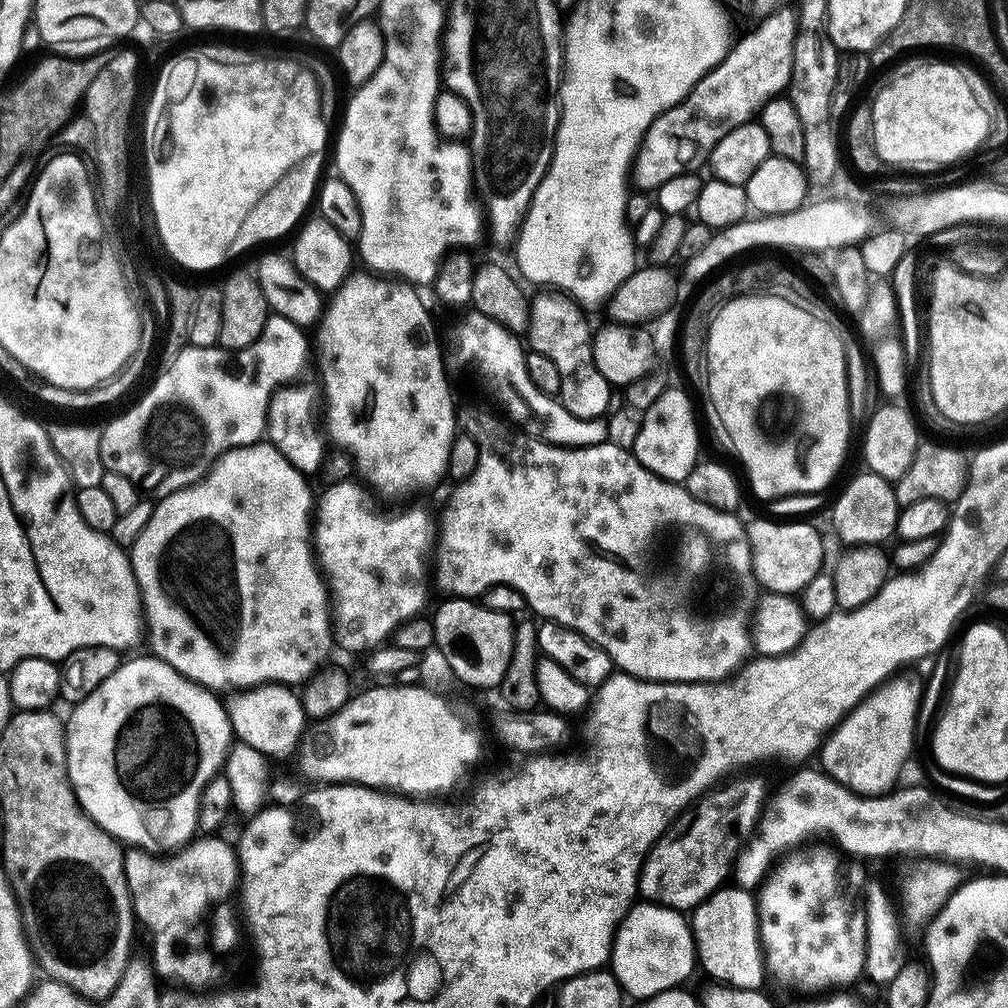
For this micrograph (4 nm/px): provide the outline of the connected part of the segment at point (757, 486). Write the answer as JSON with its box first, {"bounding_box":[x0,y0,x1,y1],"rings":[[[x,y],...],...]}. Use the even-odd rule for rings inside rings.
{"bounding_box":[706,294,854,502],"rings":[[[780,294],[735,295],[720,307],[716,317],[712,319],[708,334],[706,387],[708,386],[708,396],[712,399],[712,408],[716,411],[716,416],[720,419],[720,424],[724,427],[737,458],[744,463],[744,472],[748,475],[748,484],[752,487],[753,494],[765,502],[779,500],[782,496],[823,493],[825,491],[823,488],[835,478],[836,471],[839,470],[840,463],[848,452],[848,435],[854,427],[848,409],[845,343],[836,337],[834,329],[828,328],[826,321],[812,320],[811,314],[804,309],[807,307],[791,299],[788,300],[783,300]]]}

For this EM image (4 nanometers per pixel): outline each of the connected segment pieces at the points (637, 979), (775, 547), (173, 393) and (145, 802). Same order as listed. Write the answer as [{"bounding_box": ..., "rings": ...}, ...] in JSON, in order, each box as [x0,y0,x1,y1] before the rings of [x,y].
[{"bounding_box":[608,900,697,1000],"rings":[[[642,900],[633,903],[616,928],[608,966],[621,991],[641,1000],[683,985],[697,962],[691,925],[685,915],[677,909]]]},{"bounding_box":[746,518,824,594],"rings":[[[776,518],[768,520],[747,521],[746,531],[748,545],[752,551],[752,573],[756,575],[756,583],[761,589],[769,592],[782,592],[785,594],[798,594],[822,570],[820,564],[824,560],[824,544],[820,541],[820,532],[808,522],[781,522]]]},{"bounding_box":[100,314,310,498],"rings":[[[272,314],[269,315],[266,326],[262,330],[260,338],[254,341],[250,346],[239,349],[238,355],[233,354],[229,349],[219,346],[210,348],[193,348],[185,346],[171,357],[172,365],[157,378],[152,384],[152,389],[133,406],[129,412],[124,412],[121,416],[116,416],[108,425],[103,425],[100,434],[100,453],[102,454],[102,462],[105,469],[114,474],[122,474],[126,478],[130,478],[130,482],[134,482],[141,493],[151,494],[156,498],[163,498],[177,492],[183,488],[189,488],[191,484],[202,479],[204,473],[208,471],[210,462],[215,462],[220,459],[224,453],[229,452],[232,448],[241,448],[243,444],[255,444],[265,435],[266,421],[268,419],[268,401],[272,398],[272,393],[275,389],[287,385],[289,382],[295,381],[296,376],[304,368],[304,359],[310,356],[310,340],[306,337],[305,329],[299,328],[294,322],[290,322],[286,318]]]},{"bounding_box":[64,654,234,854],"rings":[[[151,654],[140,656],[137,660],[125,659],[118,666],[118,670],[114,670],[114,674],[110,674],[110,678],[106,678],[106,682],[102,682],[102,686],[98,686],[98,690],[94,690],[94,694],[90,694],[90,698],[82,698],[82,702],[78,702],[71,709],[72,712],[66,716],[64,724],[64,741],[66,742],[66,762],[68,763],[68,781],[72,784],[72,788],[76,791],[78,802],[83,806],[85,814],[98,826],[102,826],[102,830],[106,830],[111,836],[123,842],[128,846],[142,848],[146,852],[155,852],[157,854],[168,854],[173,850],[179,850],[189,843],[197,835],[196,815],[198,814],[198,802],[202,790],[206,786],[206,782],[210,782],[210,778],[214,778],[224,767],[224,759],[228,757],[228,750],[234,743],[232,735],[232,724],[228,720],[228,709],[219,700],[215,691],[209,690],[196,684],[190,678],[183,676],[178,670],[174,670],[164,660],[157,660]]]}]

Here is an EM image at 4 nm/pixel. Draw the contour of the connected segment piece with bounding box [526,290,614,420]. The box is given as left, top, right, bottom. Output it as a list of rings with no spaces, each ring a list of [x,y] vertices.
[[[552,290],[545,292],[548,292],[545,296],[533,295],[530,300],[527,347],[538,354],[546,354],[546,358],[550,358],[554,366],[558,366],[558,399],[567,412],[574,414],[574,418],[579,420],[604,416],[614,388],[606,378],[602,378],[598,366],[594,366],[590,328],[588,332],[588,320],[584,317],[585,309],[567,295],[557,294]]]

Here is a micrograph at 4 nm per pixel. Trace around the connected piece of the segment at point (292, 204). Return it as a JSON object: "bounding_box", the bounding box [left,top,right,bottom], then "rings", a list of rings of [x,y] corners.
{"bounding_box":[229,155,322,257],"rings":[[[319,155],[307,156],[301,164],[295,164],[266,195],[260,197],[260,200],[246,214],[238,234],[230,242],[229,257],[240,256],[243,252],[250,251],[255,244],[264,244],[267,240],[280,240],[288,231],[291,233],[305,219],[306,213],[304,211],[307,210],[311,200],[313,203],[322,179],[320,159]]]}

